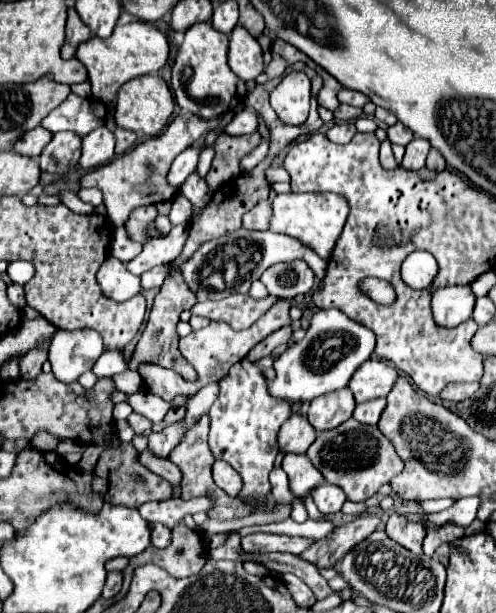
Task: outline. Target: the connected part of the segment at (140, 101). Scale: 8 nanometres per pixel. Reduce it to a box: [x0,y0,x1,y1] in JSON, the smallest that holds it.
[115,74,175,136]

